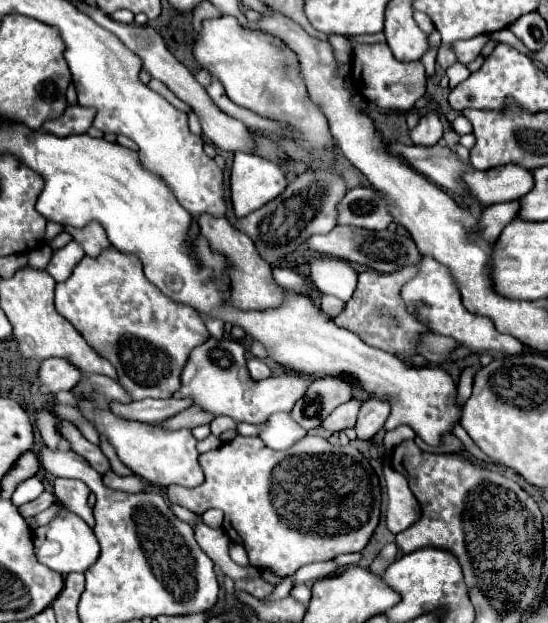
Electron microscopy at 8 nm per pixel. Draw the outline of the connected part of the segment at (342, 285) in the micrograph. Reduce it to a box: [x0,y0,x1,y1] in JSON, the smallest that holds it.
[309,255,359,302]

